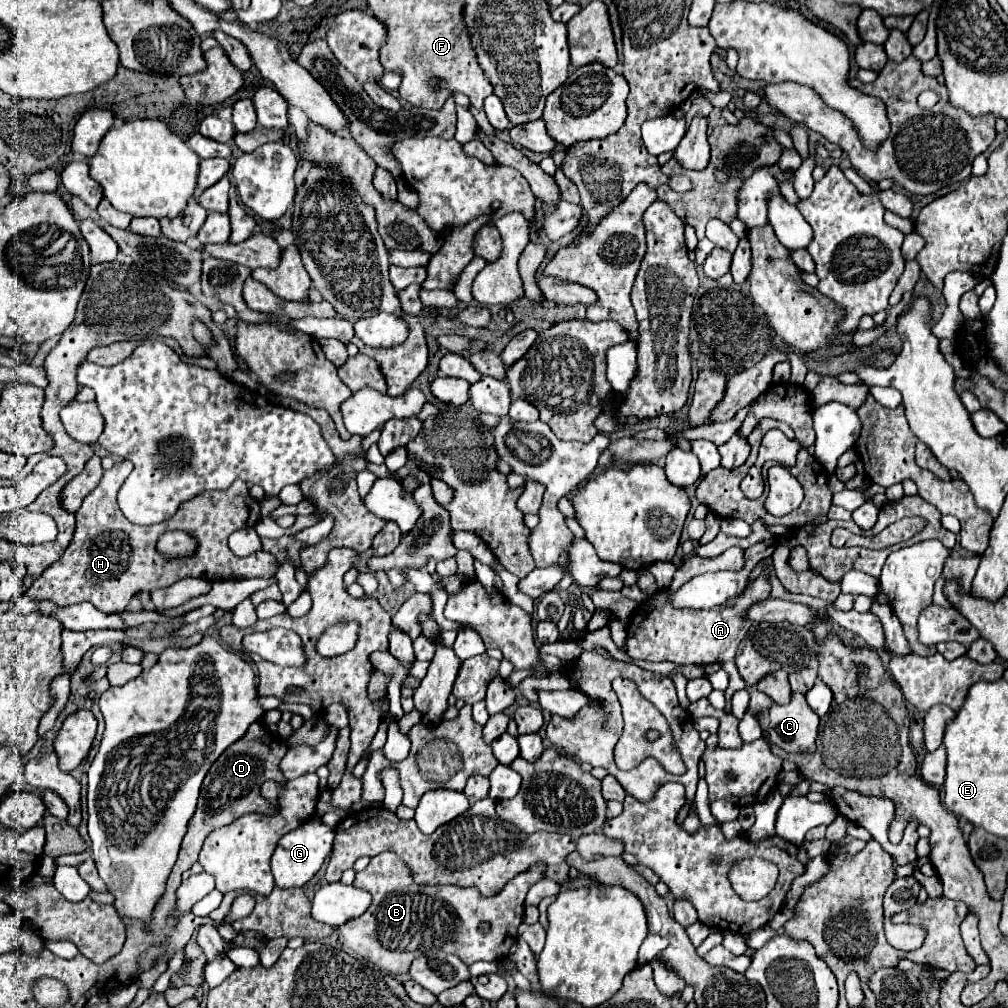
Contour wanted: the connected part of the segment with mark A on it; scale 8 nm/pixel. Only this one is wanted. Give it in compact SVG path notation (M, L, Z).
M759 574L755 582L749 580L749 586L739 600L727 602L725 606L713 610L671 608L665 600L665 592L657 592L653 602L643 604L643 610L639 610L631 618L627 636L627 654L637 660L649 660L649 662L671 660L675 664L711 664L711 662L721 664L733 660L737 644L741 642L741 638L749 628L749 624L743 622L747 608L755 602L769 598L769 594L771 594L771 582L767 574Z

